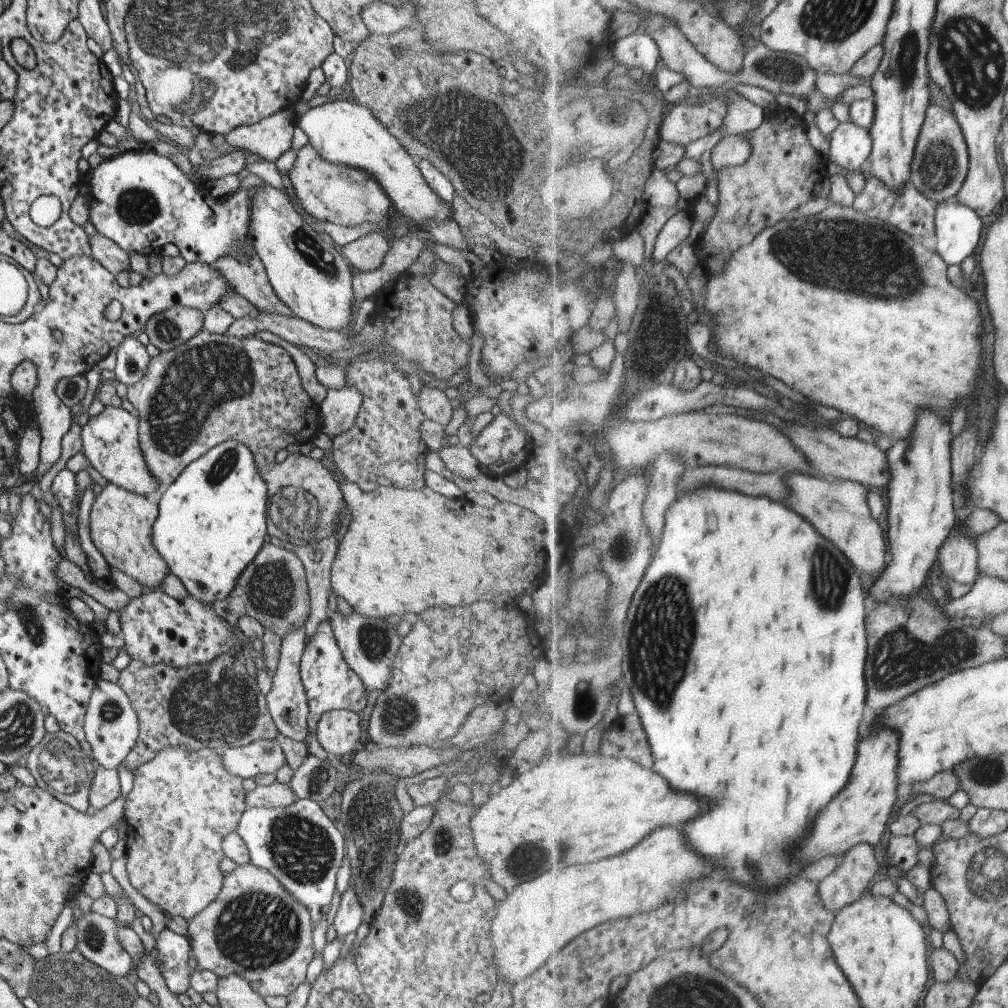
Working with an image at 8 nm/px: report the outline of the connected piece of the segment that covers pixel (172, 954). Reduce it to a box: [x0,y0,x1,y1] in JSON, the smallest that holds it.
[151,928,194,995]

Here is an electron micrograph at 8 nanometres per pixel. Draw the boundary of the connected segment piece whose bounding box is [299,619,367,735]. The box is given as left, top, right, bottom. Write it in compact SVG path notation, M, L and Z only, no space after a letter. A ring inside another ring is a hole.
M328 619L323 620L311 640L304 643L299 662L299 678L307 702L307 735L316 732L317 722L325 712L345 709L360 714L365 708L367 694L361 688L361 680L357 680L357 676L347 668Z

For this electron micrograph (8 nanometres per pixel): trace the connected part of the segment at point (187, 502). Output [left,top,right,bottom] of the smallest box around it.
[149,440,267,605]

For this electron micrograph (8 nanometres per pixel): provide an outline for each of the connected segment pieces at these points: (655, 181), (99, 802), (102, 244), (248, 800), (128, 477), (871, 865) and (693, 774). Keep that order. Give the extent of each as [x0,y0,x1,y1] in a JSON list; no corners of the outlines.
[[642,169,680,208],[88,767,121,812],[87,232,129,274],[243,779,298,808],[80,406,157,494],[819,844,884,914],[618,486,868,890]]

